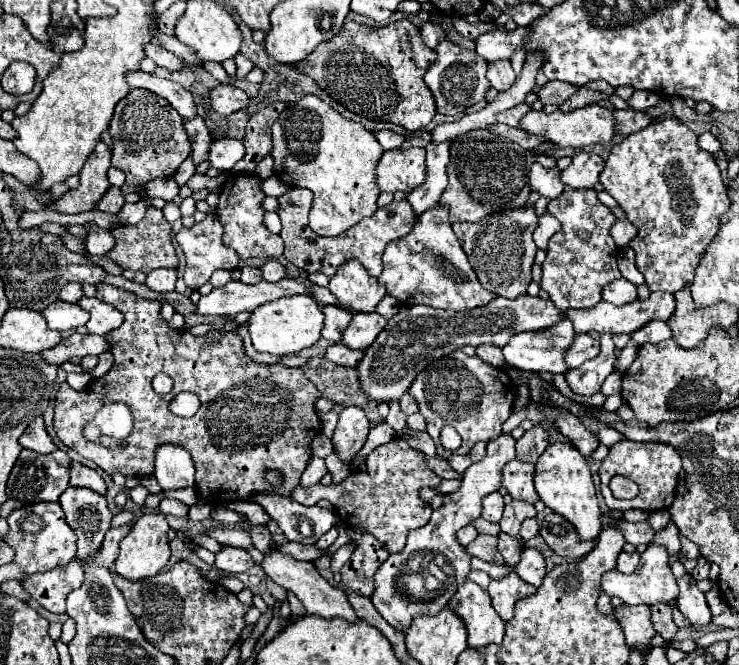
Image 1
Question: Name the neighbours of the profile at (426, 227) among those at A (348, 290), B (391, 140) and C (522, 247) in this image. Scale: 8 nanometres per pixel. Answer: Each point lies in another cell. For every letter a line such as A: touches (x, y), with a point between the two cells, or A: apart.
A: touches (382, 284)
B: apart
C: touches (470, 263)

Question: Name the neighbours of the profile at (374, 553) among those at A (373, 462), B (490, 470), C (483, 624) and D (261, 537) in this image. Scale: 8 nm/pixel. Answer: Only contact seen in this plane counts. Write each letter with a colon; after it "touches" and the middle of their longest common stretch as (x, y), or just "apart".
A: touches (372, 536)
B: touches (375, 572)
C: apart
D: apart

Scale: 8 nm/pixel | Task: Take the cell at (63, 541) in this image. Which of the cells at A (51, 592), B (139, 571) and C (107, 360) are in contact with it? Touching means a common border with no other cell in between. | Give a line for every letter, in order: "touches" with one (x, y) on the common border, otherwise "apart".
A: touches (52, 569)
B: apart
C: apart

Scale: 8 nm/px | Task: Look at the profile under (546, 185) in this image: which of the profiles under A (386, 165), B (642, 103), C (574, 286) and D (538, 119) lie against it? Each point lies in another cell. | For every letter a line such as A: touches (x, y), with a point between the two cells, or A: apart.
A: apart
B: apart
C: touches (560, 195)
D: apart

